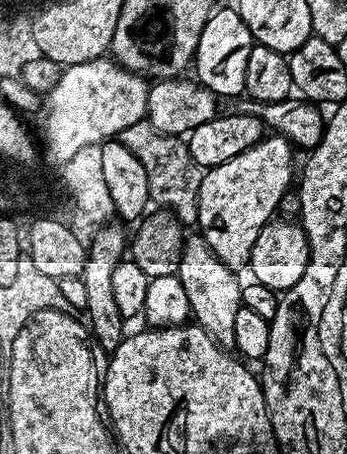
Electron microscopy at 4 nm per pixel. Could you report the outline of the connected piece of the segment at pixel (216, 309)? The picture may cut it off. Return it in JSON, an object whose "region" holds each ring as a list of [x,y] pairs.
{"region":[[[188,236],[184,240],[184,251],[180,261],[179,278],[183,288],[186,290],[186,297],[189,300],[191,317],[195,325],[201,326],[218,345],[225,348],[234,347],[234,323],[236,313],[240,307],[241,279],[237,273],[230,269],[206,244],[206,240],[199,236]]]}

